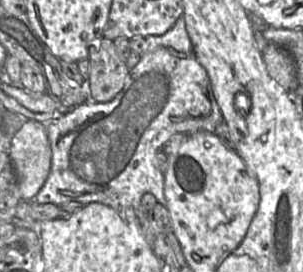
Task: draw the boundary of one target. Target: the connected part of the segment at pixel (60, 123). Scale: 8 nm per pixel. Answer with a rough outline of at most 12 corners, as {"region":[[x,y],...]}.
{"region":[[183,16],[111,101],[42,122],[33,201],[166,206],[156,154],[224,120]]}

